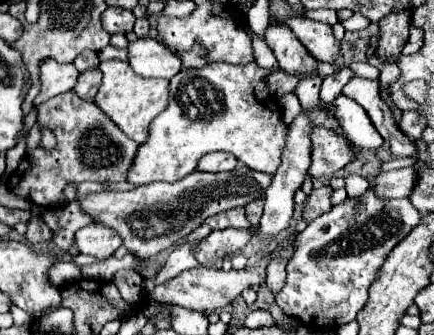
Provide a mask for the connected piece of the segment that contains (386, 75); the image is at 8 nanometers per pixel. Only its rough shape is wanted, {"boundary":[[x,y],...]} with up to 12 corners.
{"boundary":[[369,59],[381,75],[381,89],[389,89],[401,75],[395,63]]}

